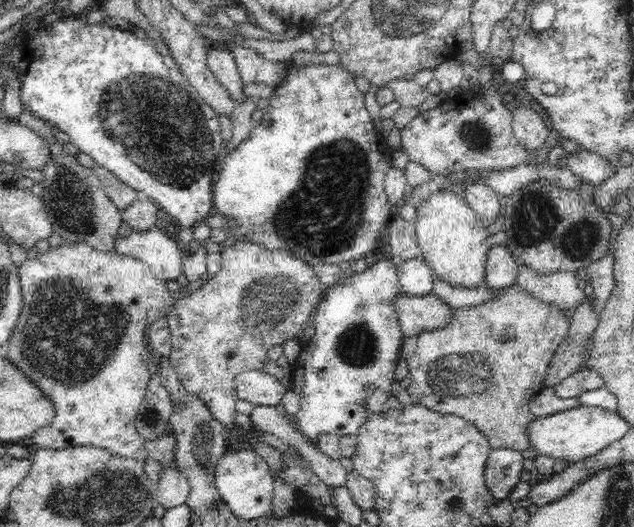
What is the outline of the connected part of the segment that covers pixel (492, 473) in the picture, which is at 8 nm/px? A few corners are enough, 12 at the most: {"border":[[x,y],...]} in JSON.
{"border":[[493,449],[485,485],[507,498],[520,481],[523,454]]}

